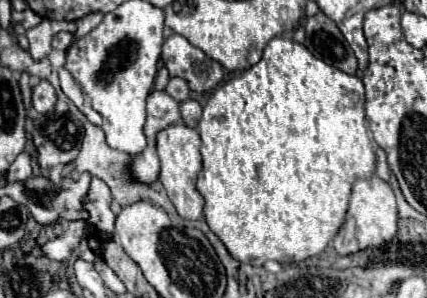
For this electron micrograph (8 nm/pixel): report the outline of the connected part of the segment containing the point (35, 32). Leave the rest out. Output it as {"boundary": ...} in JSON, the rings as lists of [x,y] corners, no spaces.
{"boundary":[[[42,19],[42,23],[34,29],[26,31],[26,37],[30,41],[30,55],[34,61],[40,61],[44,57],[48,57],[48,53],[52,51],[52,37],[60,31],[70,31],[74,33],[76,25],[72,21],[52,21],[52,19]]]}

